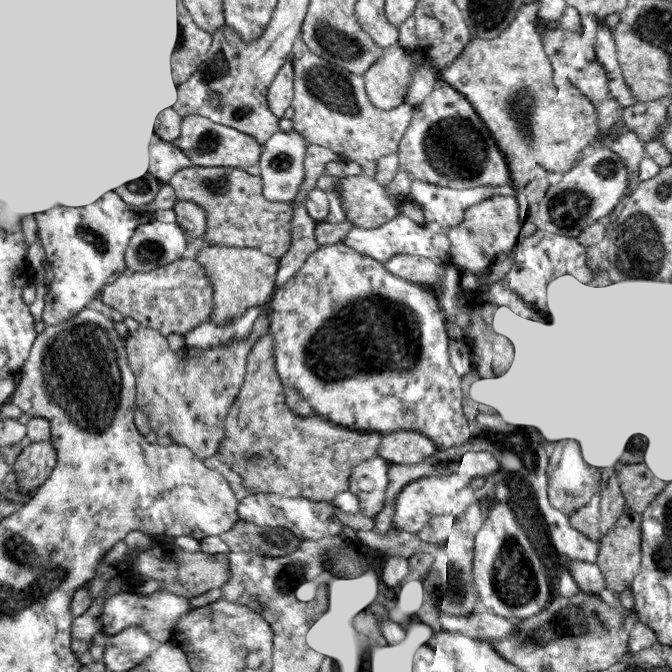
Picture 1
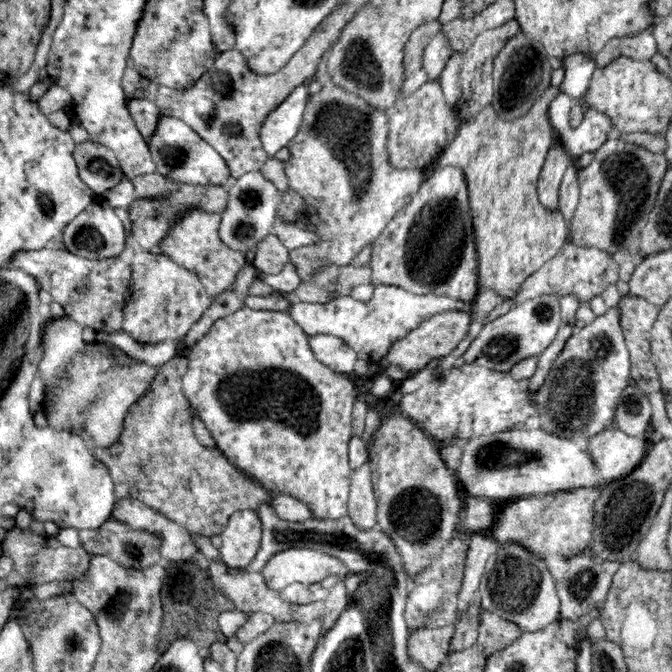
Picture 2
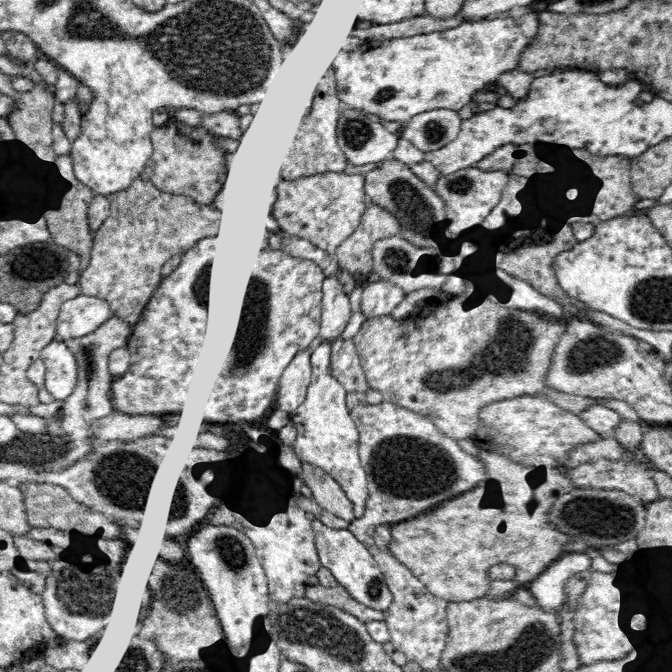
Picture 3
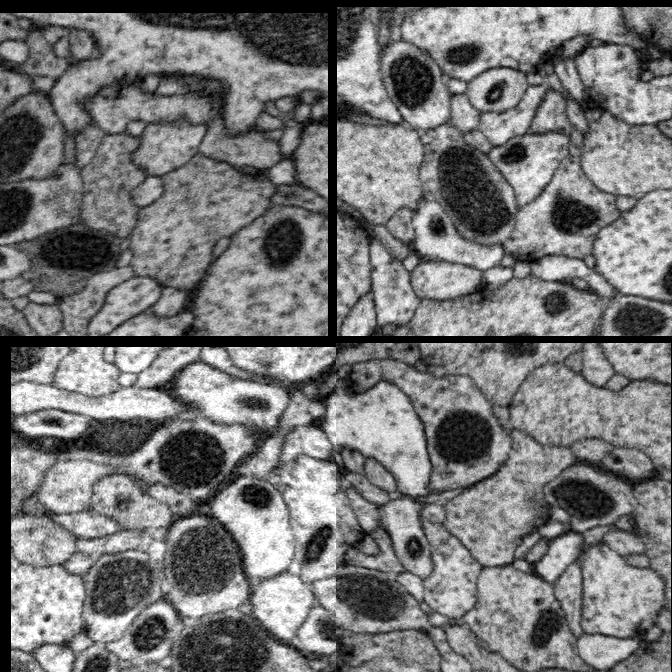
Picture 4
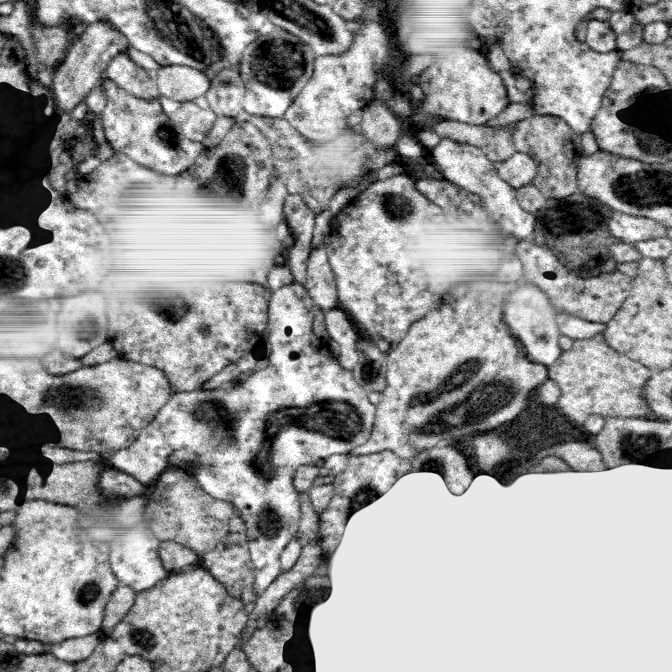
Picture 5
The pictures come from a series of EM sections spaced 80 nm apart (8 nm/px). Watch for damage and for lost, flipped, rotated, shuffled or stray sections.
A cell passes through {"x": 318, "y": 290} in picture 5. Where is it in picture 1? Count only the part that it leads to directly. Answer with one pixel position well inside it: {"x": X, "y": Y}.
{"x": 417, "y": 269}

